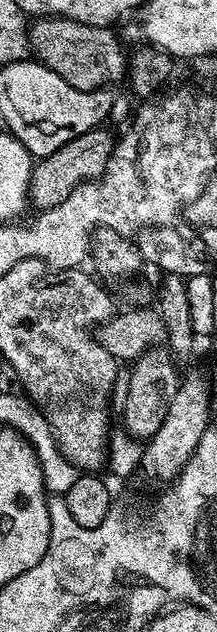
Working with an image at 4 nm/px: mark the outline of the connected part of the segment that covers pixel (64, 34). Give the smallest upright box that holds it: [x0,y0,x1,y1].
[28,16,128,91]

